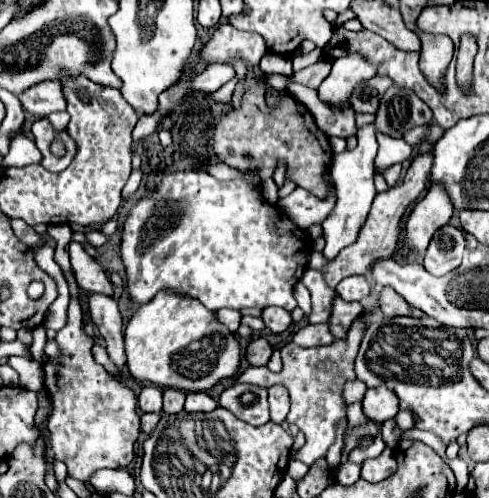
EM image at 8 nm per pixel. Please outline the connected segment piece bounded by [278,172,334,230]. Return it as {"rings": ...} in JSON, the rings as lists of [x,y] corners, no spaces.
{"rings":[[[326,172],[326,182],[328,182],[326,198],[314,198],[314,194],[310,194],[306,188],[296,186],[292,194],[278,200],[278,206],[284,210],[284,214],[290,216],[290,220],[298,228],[306,230],[310,224],[324,222],[326,214],[330,214],[330,210],[334,208],[334,182],[330,178],[330,172]]]}

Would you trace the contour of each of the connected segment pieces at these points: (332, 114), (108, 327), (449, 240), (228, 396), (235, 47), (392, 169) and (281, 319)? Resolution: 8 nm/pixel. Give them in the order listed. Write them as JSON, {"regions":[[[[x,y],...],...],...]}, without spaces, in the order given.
{"regions":[[[[290,84],[288,86],[290,94],[294,98],[298,98],[298,102],[302,102],[310,114],[316,120],[316,126],[328,134],[328,136],[340,136],[340,138],[348,138],[348,136],[356,136],[358,128],[354,124],[354,110],[350,108],[328,108],[320,98],[318,92],[300,84]]],[[[106,294],[90,296],[90,316],[100,334],[106,340],[106,352],[118,370],[124,368],[124,340],[122,340],[122,316],[114,298]]],[[[452,224],[442,226],[430,240],[424,256],[424,268],[434,276],[444,276],[456,270],[464,254],[464,232]]],[[[234,384],[220,394],[220,406],[236,414],[240,420],[262,426],[270,420],[268,416],[268,390],[250,384]]],[[[222,24],[216,28],[214,36],[200,50],[200,60],[206,64],[214,62],[230,62],[234,58],[242,58],[246,68],[258,68],[260,56],[266,54],[264,40],[254,32],[236,30],[230,24]]],[[[394,164],[394,166],[388,166],[388,168],[378,170],[378,172],[384,176],[384,180],[386,180],[386,184],[388,184],[388,186],[394,186],[394,184],[398,182],[400,170],[402,170],[402,166],[400,166],[400,164]]],[[[268,306],[262,310],[262,320],[264,320],[266,328],[270,328],[272,332],[284,332],[292,324],[290,312],[286,312],[282,308],[274,308],[274,306]]]]}

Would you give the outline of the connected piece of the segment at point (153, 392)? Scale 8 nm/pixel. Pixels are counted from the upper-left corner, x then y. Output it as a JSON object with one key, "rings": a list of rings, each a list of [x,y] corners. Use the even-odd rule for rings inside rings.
{"rings":[[[146,386],[140,396],[138,396],[138,408],[148,414],[148,412],[162,412],[162,390],[156,386]]]}

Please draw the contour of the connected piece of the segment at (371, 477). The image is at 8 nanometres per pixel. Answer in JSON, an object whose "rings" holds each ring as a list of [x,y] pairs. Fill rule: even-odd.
{"rings":[[[386,448],[378,458],[368,458],[362,462],[362,478],[368,482],[380,482],[384,478],[388,478],[390,474],[394,474],[396,470],[396,460],[394,460],[394,452],[390,448]]]}

